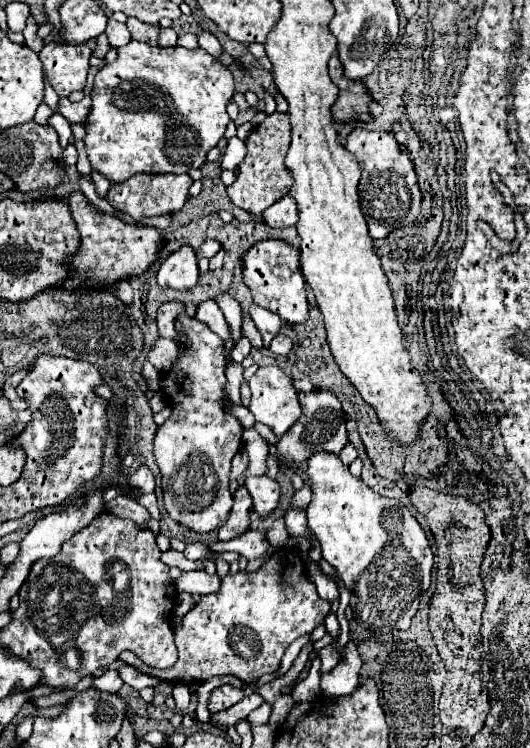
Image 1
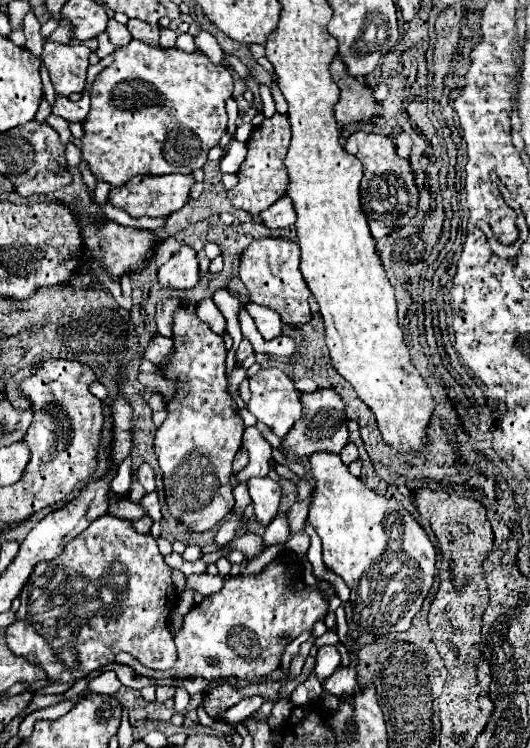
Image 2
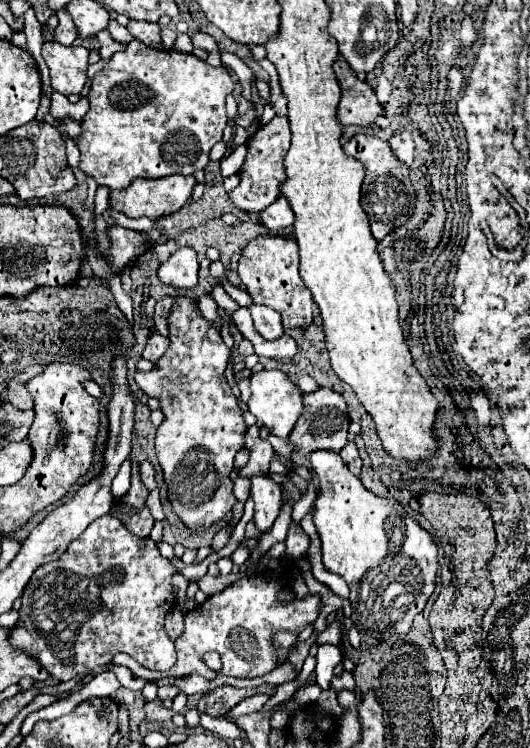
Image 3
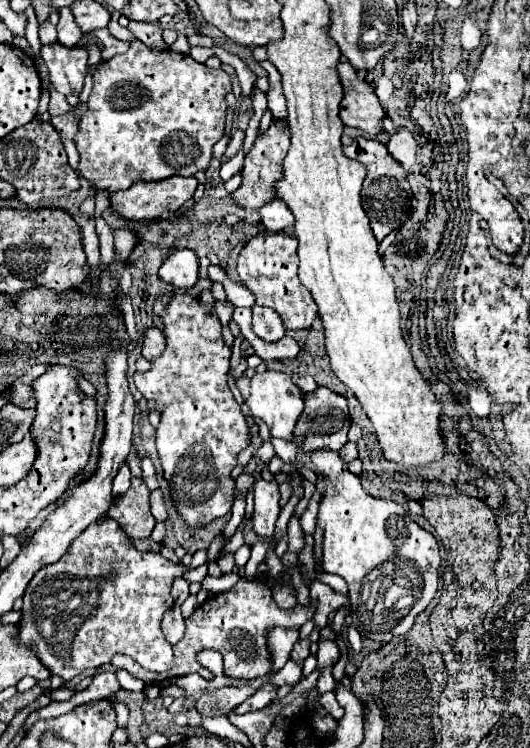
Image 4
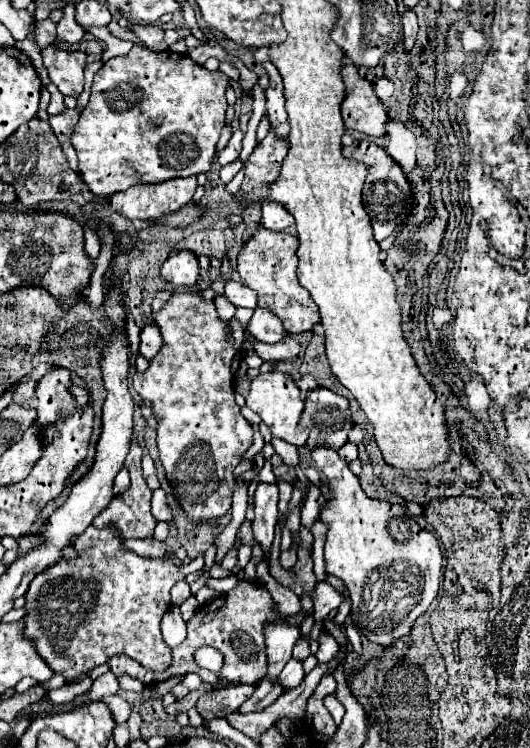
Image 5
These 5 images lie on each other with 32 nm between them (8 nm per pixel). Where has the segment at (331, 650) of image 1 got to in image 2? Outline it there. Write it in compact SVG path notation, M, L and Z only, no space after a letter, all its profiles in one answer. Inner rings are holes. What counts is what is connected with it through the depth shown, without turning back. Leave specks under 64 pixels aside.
M322 646L316 656L316 674L320 682L328 678L338 666L340 666L340 652L336 650L336 646Z

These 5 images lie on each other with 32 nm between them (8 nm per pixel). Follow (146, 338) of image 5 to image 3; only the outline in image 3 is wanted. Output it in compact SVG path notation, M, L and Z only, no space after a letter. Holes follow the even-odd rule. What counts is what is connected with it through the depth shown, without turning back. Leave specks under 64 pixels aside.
M158 332L150 334L150 338L148 338L148 344L146 344L146 348L144 348L142 358L150 360L150 362L158 360L158 358L160 358L160 356L164 356L164 352L168 350L168 344L170 344L170 340L168 340L166 336L160 336Z

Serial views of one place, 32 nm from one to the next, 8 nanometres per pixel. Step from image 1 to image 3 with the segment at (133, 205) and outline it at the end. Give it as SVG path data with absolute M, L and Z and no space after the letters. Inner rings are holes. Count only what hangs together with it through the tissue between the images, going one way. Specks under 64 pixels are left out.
M166 176L160 180L132 180L132 184L120 192L110 192L110 206L114 210L124 212L130 218L140 218L140 216L148 216L148 218L164 218L176 210L180 210L194 188L196 180L194 176Z

